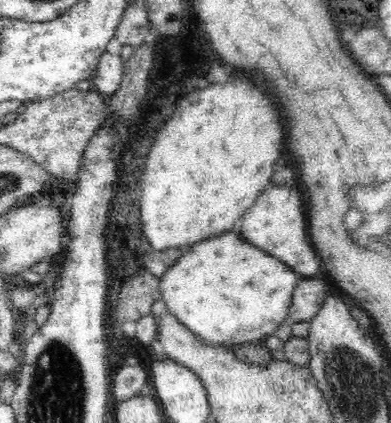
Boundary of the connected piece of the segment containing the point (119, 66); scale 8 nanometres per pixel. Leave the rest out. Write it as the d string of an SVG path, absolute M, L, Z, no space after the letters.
M105 51L98 61L97 69L90 81L92 89L95 91L110 96L117 91L121 85L123 71L123 61L121 56L111 55L109 51Z

